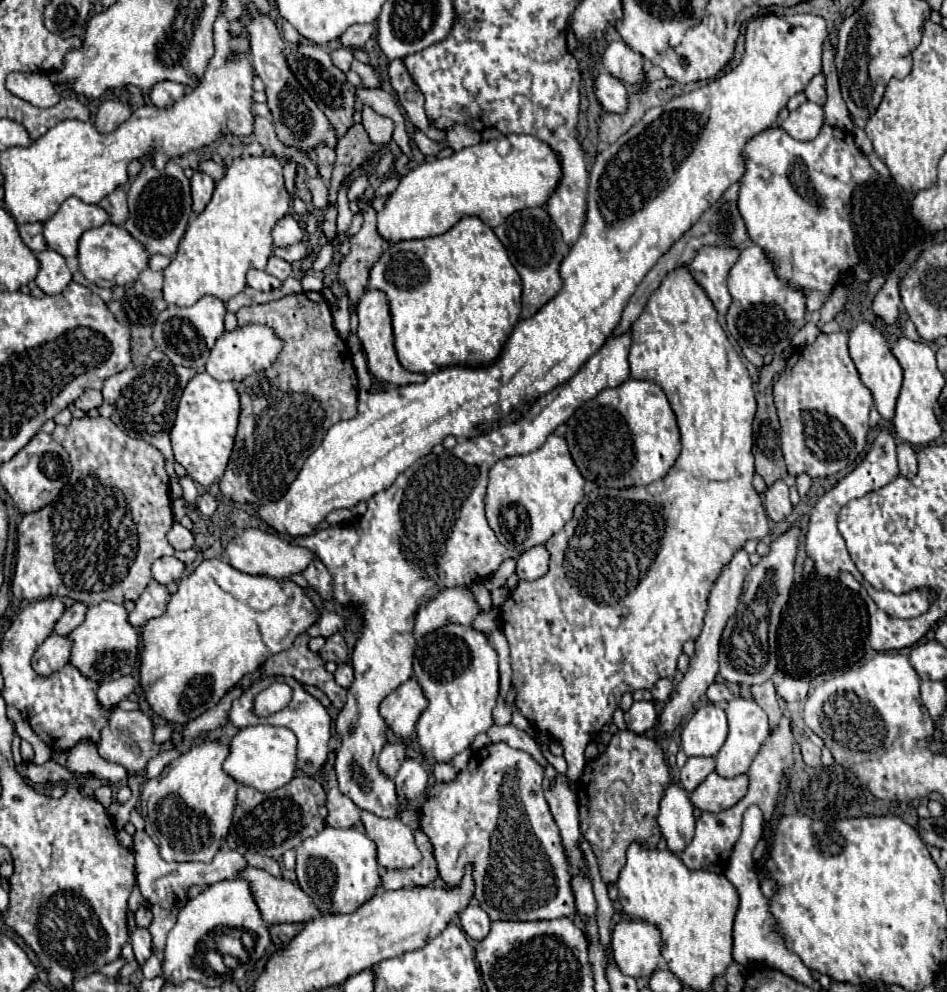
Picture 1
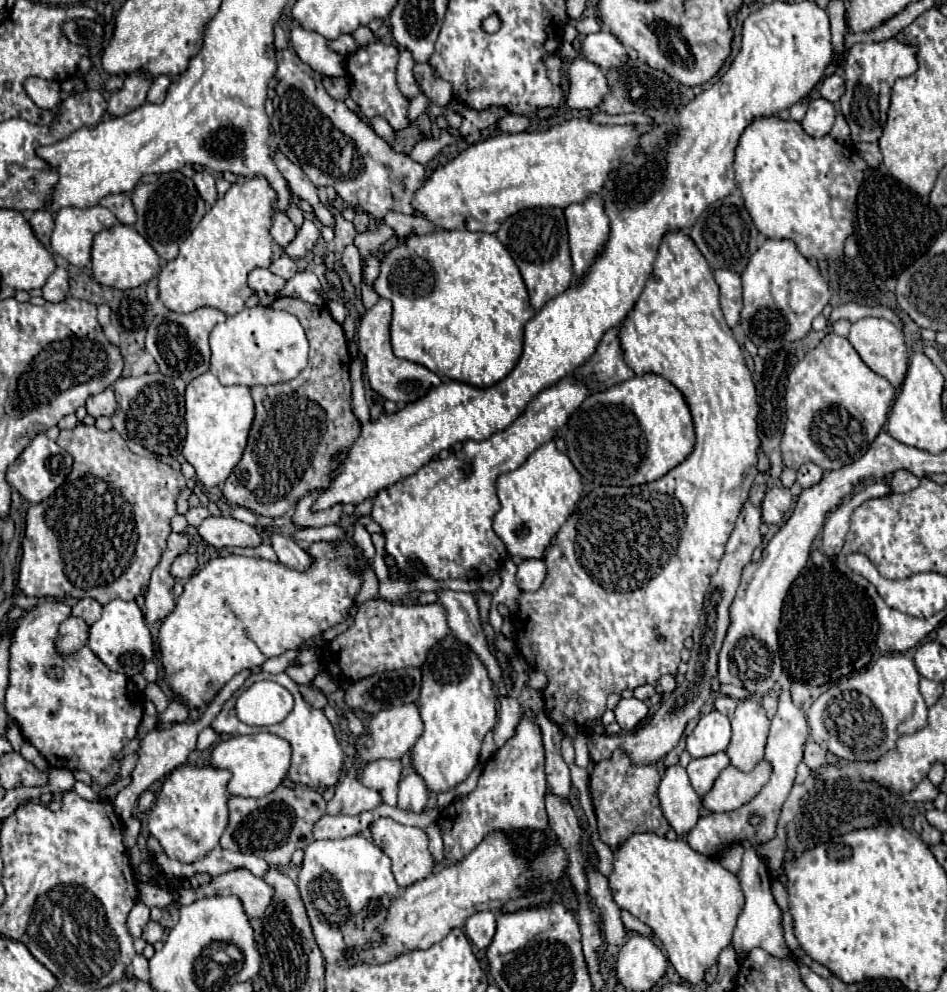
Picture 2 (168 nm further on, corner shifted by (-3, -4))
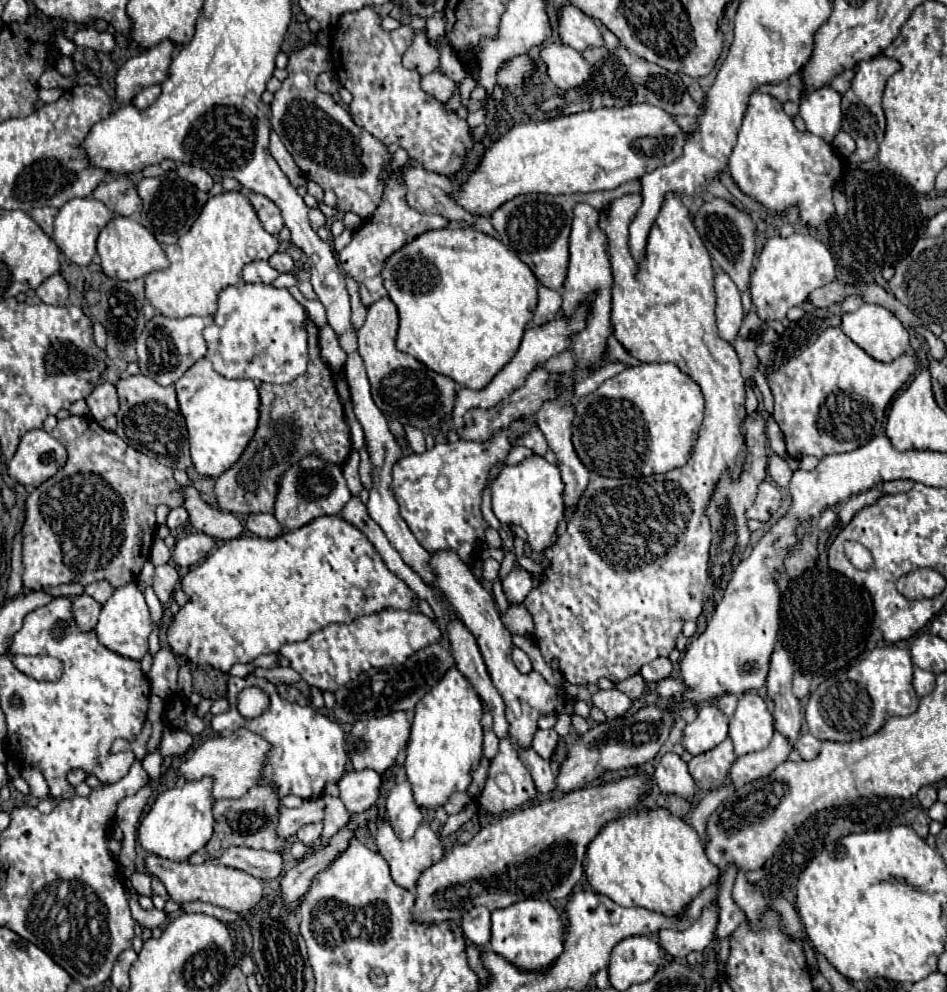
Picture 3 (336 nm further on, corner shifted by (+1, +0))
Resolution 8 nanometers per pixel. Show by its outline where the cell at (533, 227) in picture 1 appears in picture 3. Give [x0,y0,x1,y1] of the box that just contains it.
[490,195,592,291]

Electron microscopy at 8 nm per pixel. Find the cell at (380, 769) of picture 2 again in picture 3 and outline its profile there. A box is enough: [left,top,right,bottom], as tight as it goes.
[338,769,382,813]

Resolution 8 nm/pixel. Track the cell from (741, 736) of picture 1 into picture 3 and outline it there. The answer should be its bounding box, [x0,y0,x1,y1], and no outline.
[728,691,774,755]

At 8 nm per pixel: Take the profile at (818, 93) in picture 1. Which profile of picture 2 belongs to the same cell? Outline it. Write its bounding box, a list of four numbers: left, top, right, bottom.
[820,73,844,103]

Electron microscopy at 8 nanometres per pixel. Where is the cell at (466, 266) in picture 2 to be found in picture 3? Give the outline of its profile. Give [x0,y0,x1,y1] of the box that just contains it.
[382,227,538,389]

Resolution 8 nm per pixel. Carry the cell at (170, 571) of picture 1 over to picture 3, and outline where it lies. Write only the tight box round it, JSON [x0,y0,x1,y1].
[172,533,214,567]

